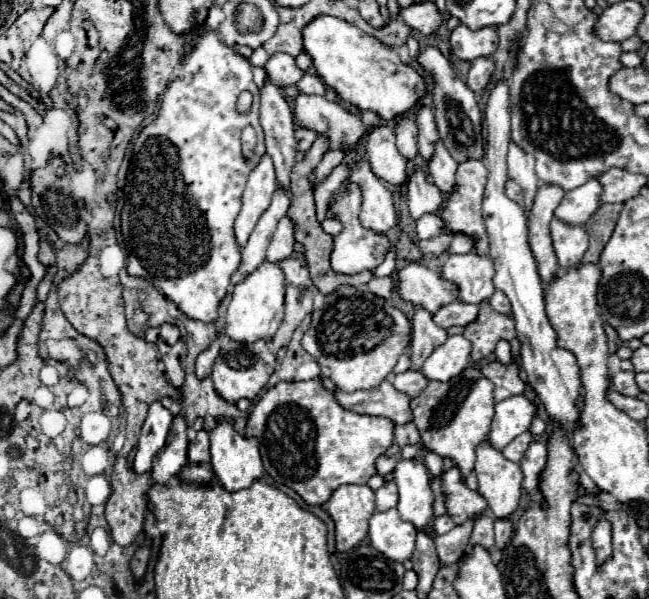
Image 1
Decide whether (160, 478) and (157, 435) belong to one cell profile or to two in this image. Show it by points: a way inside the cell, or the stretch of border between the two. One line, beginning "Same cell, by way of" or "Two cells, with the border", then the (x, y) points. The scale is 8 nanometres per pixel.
Two cells, with the border (151, 471), (153, 465), (153, 458), (155, 458), (155, 456), (165, 447), (171, 428), (173, 427), (173, 422), (175, 421), (176, 415)

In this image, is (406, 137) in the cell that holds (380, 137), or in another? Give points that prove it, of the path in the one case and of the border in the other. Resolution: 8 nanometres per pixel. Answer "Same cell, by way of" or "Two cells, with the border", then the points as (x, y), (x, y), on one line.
Two cells, with the border (394, 126), (396, 132), (397, 150), (399, 150), (399, 152), (410, 163)

